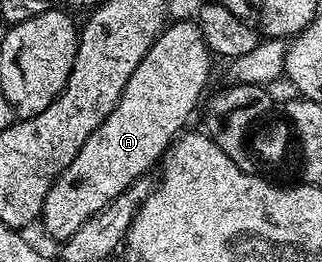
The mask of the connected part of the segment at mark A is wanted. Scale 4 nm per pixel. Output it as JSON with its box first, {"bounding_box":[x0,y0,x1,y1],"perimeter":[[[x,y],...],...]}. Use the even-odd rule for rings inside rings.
{"bounding_box":[39,19,211,242],"perimeter":[[[192,19],[177,20],[166,27],[151,46],[151,50],[147,50],[139,66],[135,66],[135,74],[131,74],[115,110],[111,110],[111,114],[103,118],[103,122],[93,131],[91,138],[83,142],[83,150],[75,154],[71,166],[67,166],[67,170],[63,170],[63,174],[59,174],[59,178],[51,186],[39,217],[40,223],[45,223],[47,235],[54,236],[57,242],[69,240],[71,234],[75,234],[75,230],[79,230],[79,226],[87,222],[87,218],[99,214],[99,210],[103,210],[112,200],[119,198],[119,194],[123,194],[127,186],[131,186],[141,176],[152,173],[158,167],[170,144],[188,125],[185,123],[188,122],[189,115],[196,110],[201,95],[202,100],[206,95],[209,60],[211,61],[210,50],[196,22]]]}

